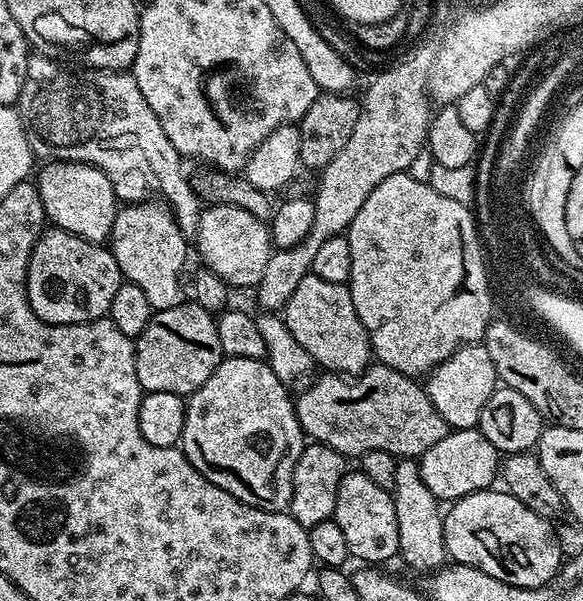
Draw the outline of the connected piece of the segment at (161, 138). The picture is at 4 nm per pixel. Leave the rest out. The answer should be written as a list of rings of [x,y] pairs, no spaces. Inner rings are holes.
[[[31,56],[27,60],[25,82],[21,84],[17,109],[23,128],[27,131],[31,153],[36,159],[84,162],[96,166],[109,176],[109,180],[115,185],[115,197],[123,204],[142,202],[152,195],[158,196],[174,214],[183,237],[194,239],[199,230],[201,199],[195,194],[192,179],[183,167],[183,155],[177,152],[177,148],[173,148],[173,144],[169,144],[169,136],[165,136],[161,120],[153,116],[153,108],[149,108],[145,96],[141,96],[141,88],[137,88],[137,80],[130,72],[96,68],[91,74],[91,82],[86,82],[81,75],[74,74],[47,58]]]

